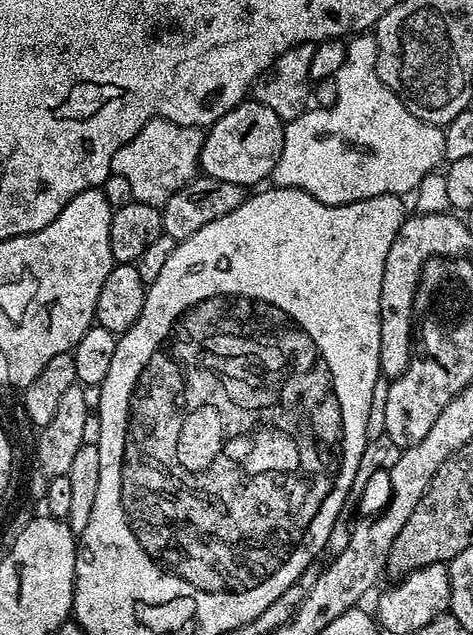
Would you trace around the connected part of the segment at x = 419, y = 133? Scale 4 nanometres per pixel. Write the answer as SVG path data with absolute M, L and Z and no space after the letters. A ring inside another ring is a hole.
M359 32L347 42L345 64L336 72L337 100L326 108L308 108L283 127L281 160L277 160L270 181L276 187L304 190L326 206L344 206L382 194L406 195L421 184L427 174L444 165L445 136L440 127L409 112L407 103L381 80L377 64L377 40L374 33Z

